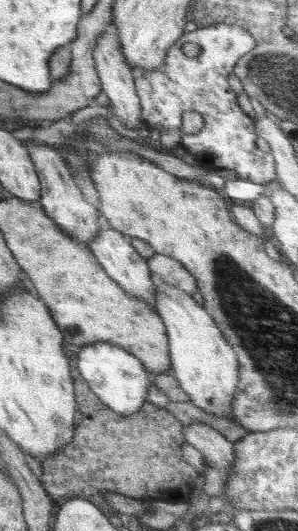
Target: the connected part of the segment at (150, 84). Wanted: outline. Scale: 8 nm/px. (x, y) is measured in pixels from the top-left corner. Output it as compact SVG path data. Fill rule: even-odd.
M220 21L204 25L204 28L179 37L167 51L165 64L157 70L141 73L135 80L135 91L141 105L141 117L149 128L158 126L171 132L180 129L184 111L202 115L205 124L200 132L181 133L181 143L197 161L204 161L206 170L234 170L238 178L272 186L276 183L275 160L271 153L264 153L256 146L254 119L242 112L236 100L237 93L228 84L228 75L233 72L236 62L256 44L256 38L238 24ZM184 43L197 43L202 48L201 54L186 56L181 50Z

